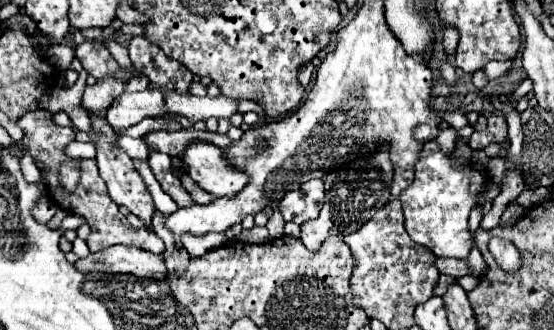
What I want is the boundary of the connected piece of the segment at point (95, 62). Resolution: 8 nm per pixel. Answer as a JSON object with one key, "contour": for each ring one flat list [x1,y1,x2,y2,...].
{"contour":[[83,42,81,46,75,48,75,56,83,64,83,68,93,74,95,78,101,78,105,74,119,74,123,82,127,82,125,70,115,62,115,58,109,54,105,44,99,42]]}

